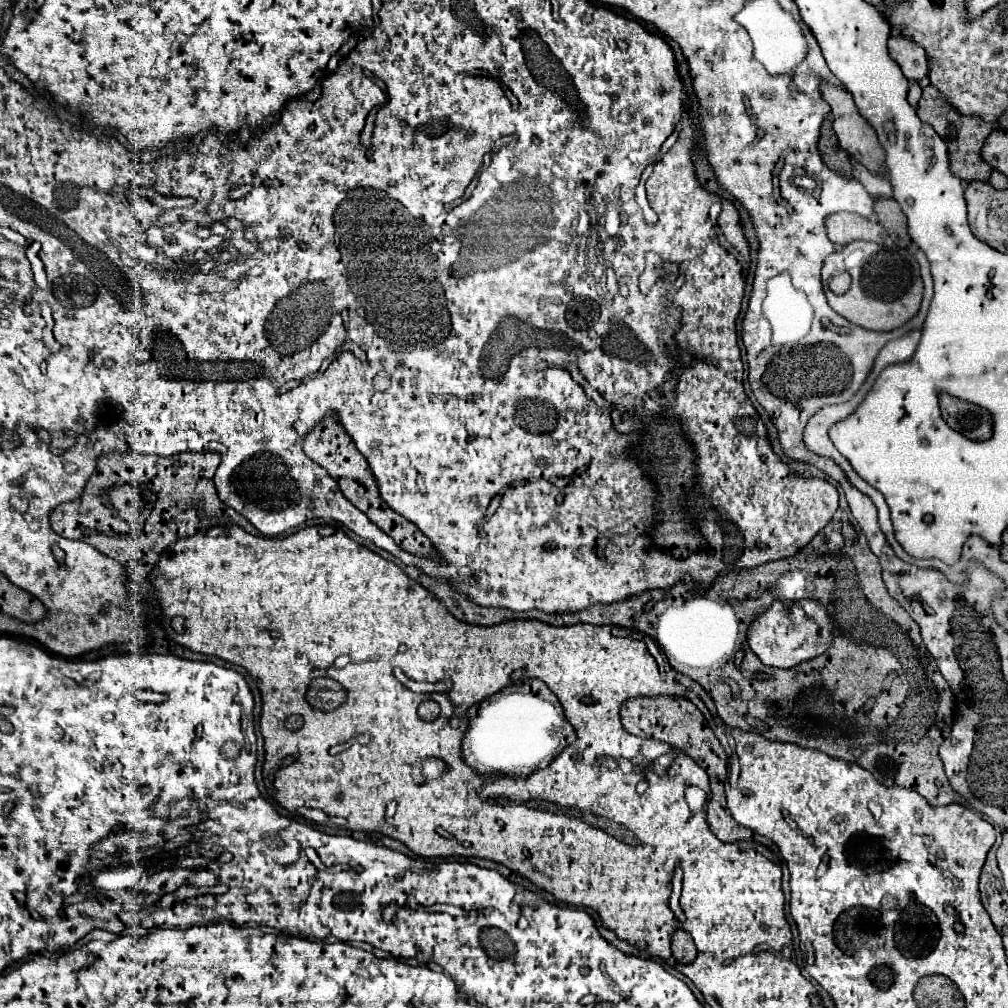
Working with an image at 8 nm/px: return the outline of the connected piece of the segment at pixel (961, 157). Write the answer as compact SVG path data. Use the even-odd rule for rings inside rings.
M926 86L922 92L922 98L918 102L918 116L922 122L930 124L938 136L948 144L948 152L950 152L950 168L956 176L960 176L964 182L972 182L972 180L988 180L992 166L988 162L984 162L980 150L986 142L986 138L990 136L990 132L994 130L994 126L990 122L984 122L980 116L964 116L960 114L956 108L952 108L946 100L946 96L942 92L938 92L936 86Z

